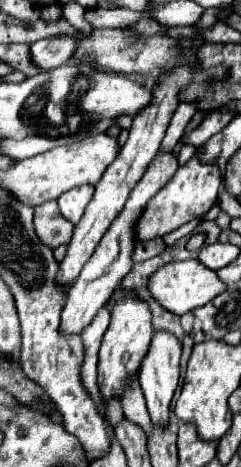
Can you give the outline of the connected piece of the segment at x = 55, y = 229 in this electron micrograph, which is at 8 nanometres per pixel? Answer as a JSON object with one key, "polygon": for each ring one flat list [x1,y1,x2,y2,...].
{"polygon":[[48,200,36,208,34,226,36,226,36,234,40,234,42,242,52,248,66,244,72,238,72,230,74,230,74,224,68,222,60,214,56,200]]}

